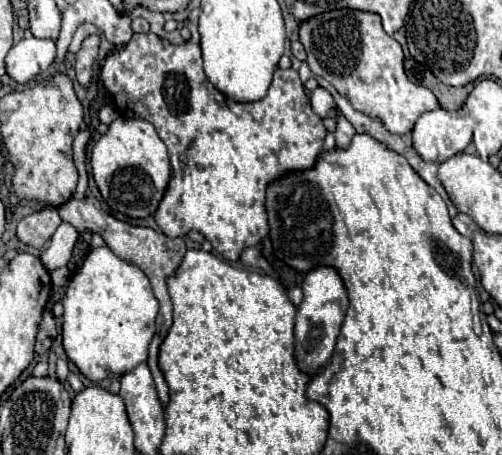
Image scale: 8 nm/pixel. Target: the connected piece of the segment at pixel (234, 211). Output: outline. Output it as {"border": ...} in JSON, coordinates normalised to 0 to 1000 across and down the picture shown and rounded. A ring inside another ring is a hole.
{"border":[[[307,70],[267,75],[247,110],[219,119],[199,154],[203,185],[227,211],[227,229],[247,259],[283,259],[311,277],[315,299],[327,308],[339,334],[343,391],[331,426],[307,466],[315,501],[335,523],[371,519],[378,505],[394,505],[426,541],[426,549],[450,571],[478,571],[478,558],[498,545],[522,545],[522,527],[534,519],[534,466],[530,466],[530,413],[546,396],[578,382],[625,369],[641,338],[649,281],[641,259],[622,242],[618,215],[594,171],[594,158],[554,149],[546,158],[534,207],[514,224],[466,224],[422,189],[402,145],[398,97],[367,92],[359,101],[339,97],[331,84]]]}

